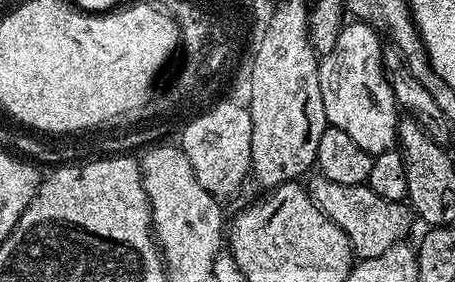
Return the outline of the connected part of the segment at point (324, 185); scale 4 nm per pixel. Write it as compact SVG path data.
M314 176L308 182L310 198L328 216L328 220L335 222L348 236L350 247L359 259L380 256L380 252L388 252L388 248L399 245L402 238L410 230L412 211L406 202L384 200L384 196L376 196L369 185L345 186L329 182L327 178Z

